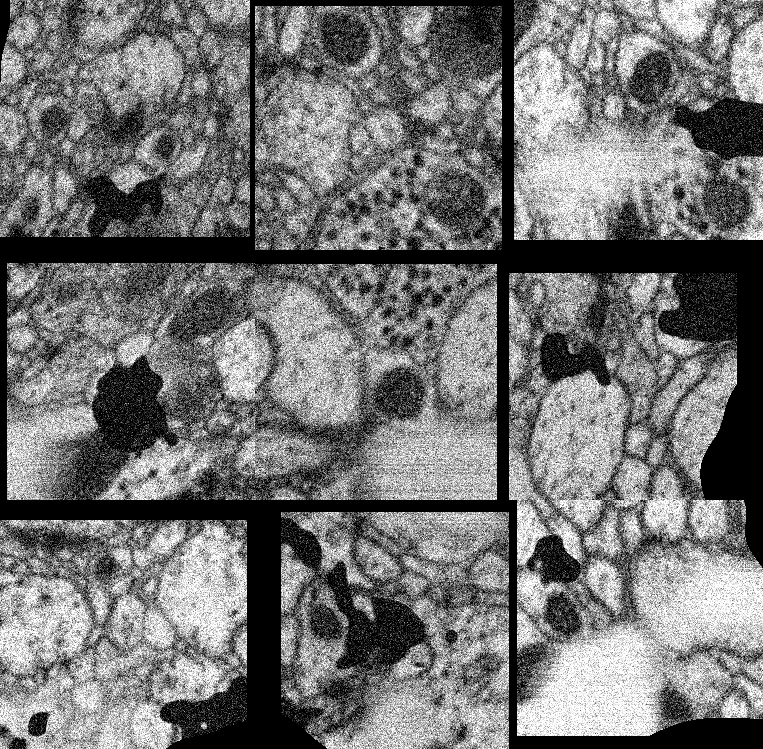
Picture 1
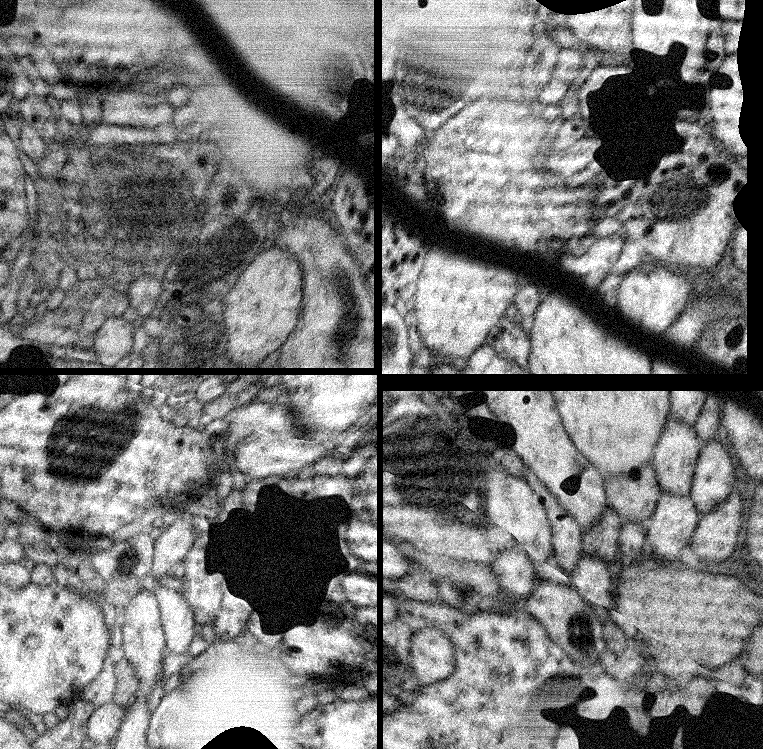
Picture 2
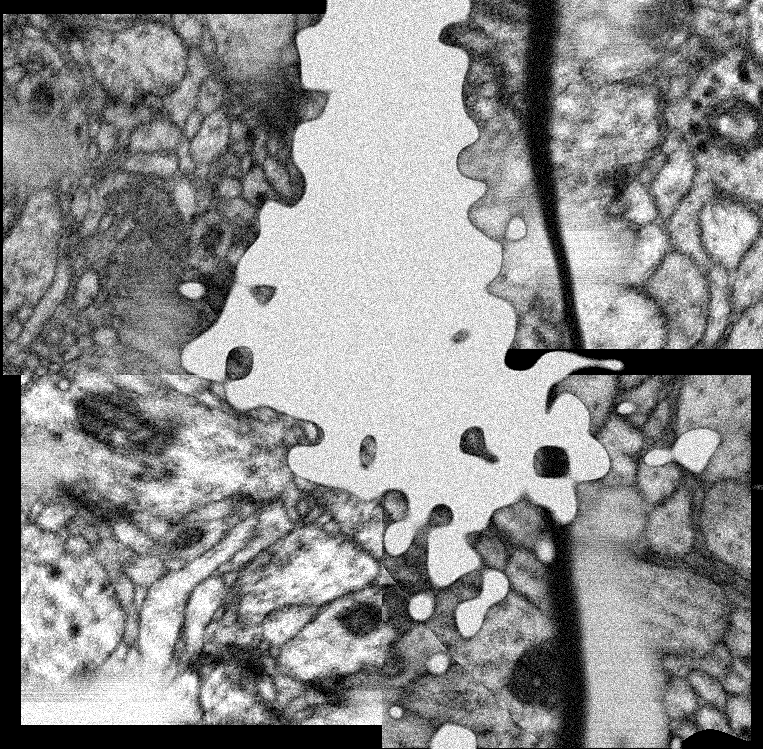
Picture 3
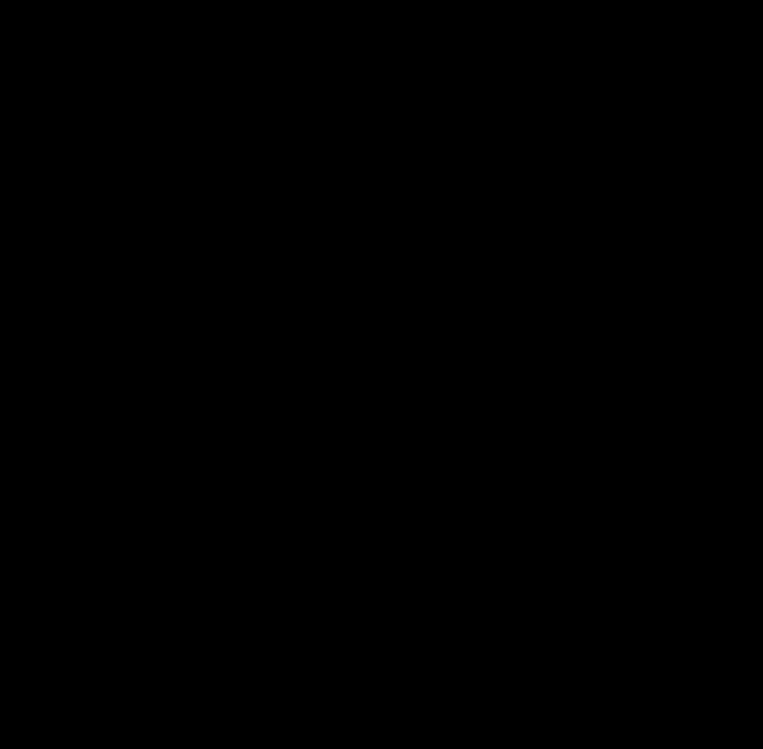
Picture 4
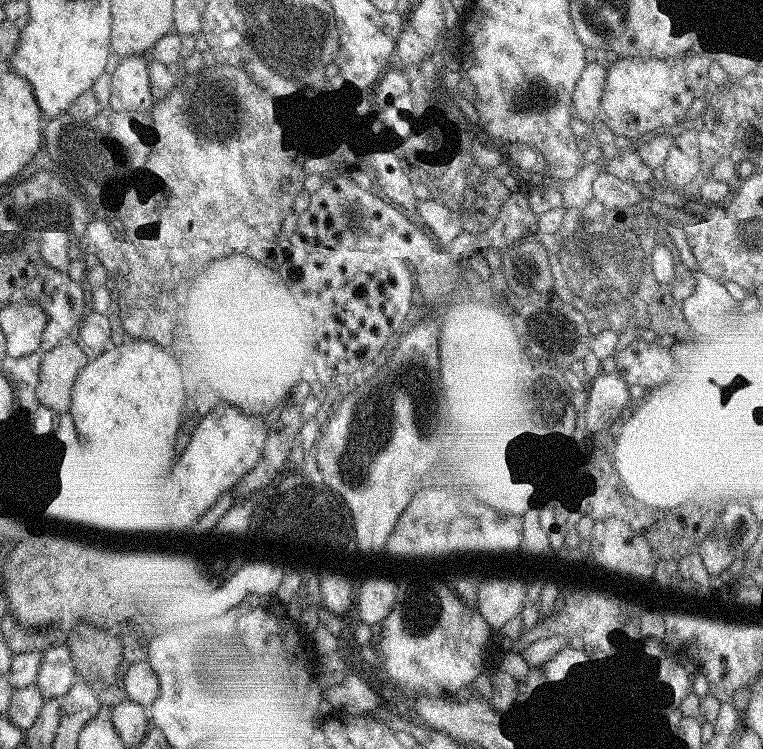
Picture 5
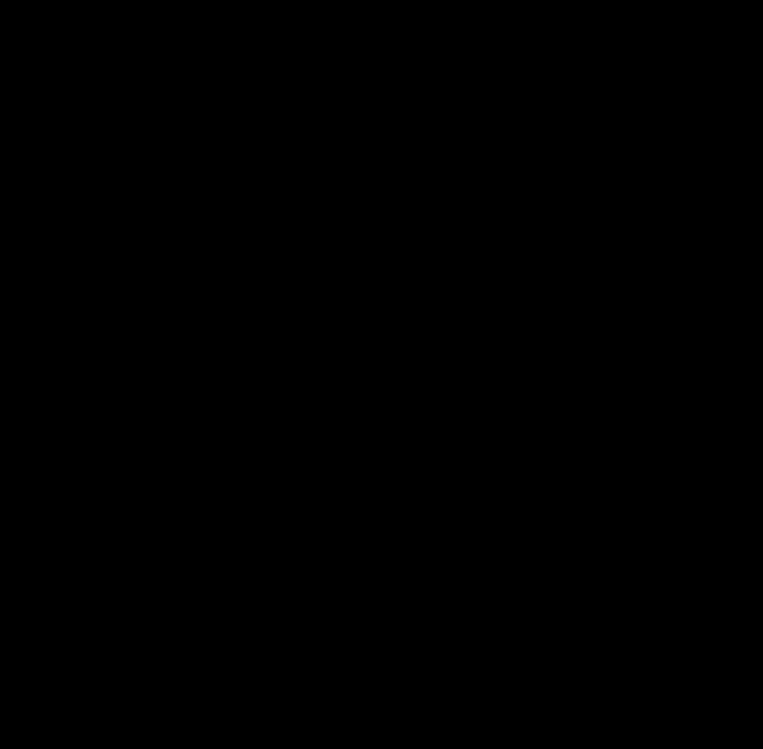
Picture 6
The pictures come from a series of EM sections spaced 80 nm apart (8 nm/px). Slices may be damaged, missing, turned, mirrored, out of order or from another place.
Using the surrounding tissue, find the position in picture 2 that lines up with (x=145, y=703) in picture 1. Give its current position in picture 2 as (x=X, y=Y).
(x=162, y=710)

